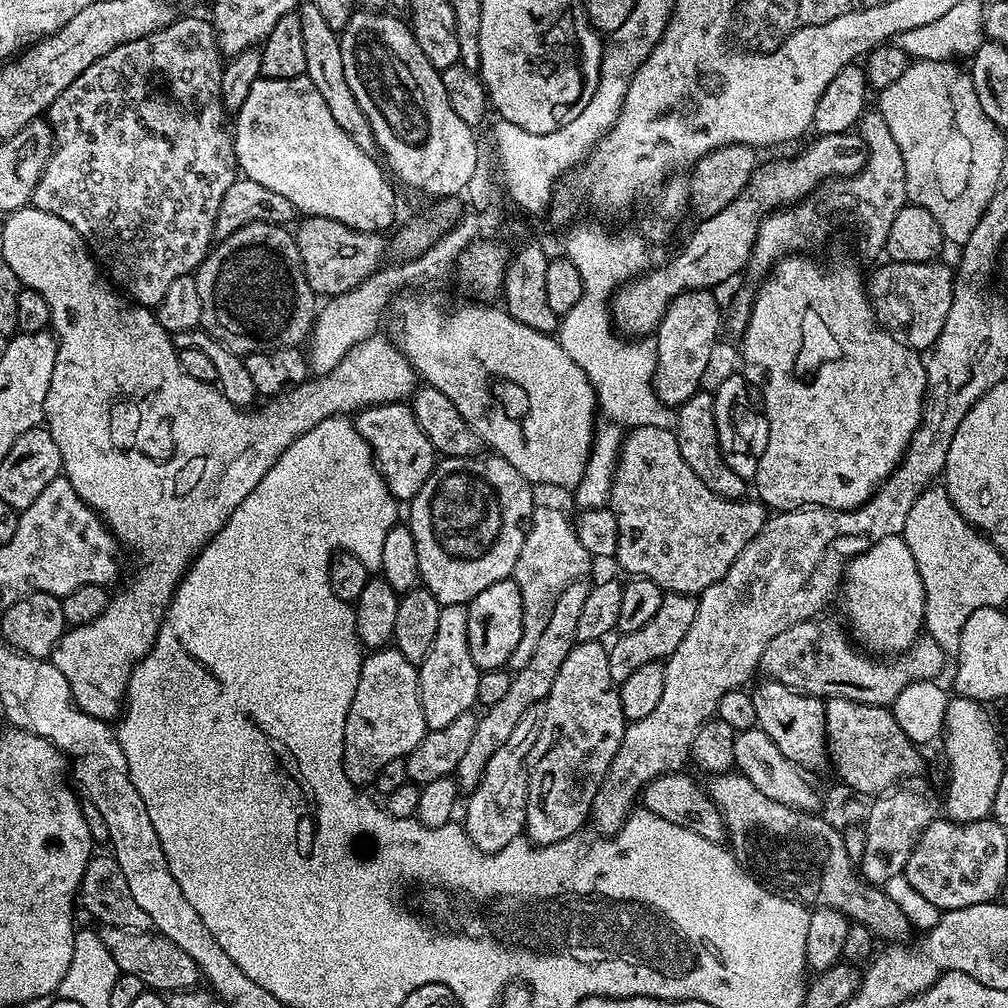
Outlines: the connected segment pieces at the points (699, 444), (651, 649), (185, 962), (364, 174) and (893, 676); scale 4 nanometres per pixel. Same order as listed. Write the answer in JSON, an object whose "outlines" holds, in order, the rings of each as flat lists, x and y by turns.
{"outlines":[[[711,391,695,392,685,404,679,405,674,416,674,431,682,458,686,458,690,470,694,470,694,474,698,474,698,478,702,478,702,482,714,490,714,494,731,500,743,500,749,495,749,481,738,478,738,474,726,466,726,458,720,452,718,426,714,422,714,395]],[[668,592,662,606,658,606,658,614,654,614,654,618,650,618,650,622,646,622,646,626,642,626,638,632,617,635,615,637,617,640,608,648,612,680,619,684,625,681,630,674,634,674,634,670,638,670,638,666,667,661,668,657,674,654,674,650,678,650,678,646,682,646,682,638,686,638,686,633,693,625,697,603,695,595]],[[101,927,99,933,106,950,110,950,121,972,134,974,134,978,142,978,142,982,149,989,161,994,171,994,195,989,199,985,196,983,201,983,200,967,194,962,194,958,178,950,174,942,162,935,153,934,151,931,123,932,117,928,106,927]],[[302,75,285,80,265,80,263,78,255,80,250,86,250,94,246,94,246,102,242,102,239,112,235,113,234,120,236,120,236,132,234,128,232,145,236,151,236,163,239,171,247,179,262,182,262,186,266,186,266,190,274,190,274,194,282,194,282,198,287,198,294,205,297,213,304,216,334,218,334,222,342,222,356,232,383,233,384,228,390,227,389,229,391,229,393,227,392,219,396,216,396,192,392,189,393,181,386,175,383,167,380,169,376,165,377,157,368,156,362,150,358,150,358,146,354,144,354,138,350,138,350,134,346,134,346,130,342,130,342,126,338,126,338,122,334,122,334,117,330,115,330,110,326,107,326,101,322,99,322,94,318,94,318,90,314,90,314,82,310,82,307,76]],[[809,618,782,630,760,659,759,671,765,672,768,680,777,680,788,688,802,690,805,696,818,696,825,701,834,698,846,698,863,704,878,704,891,706,898,698,898,694,905,690,911,683,922,683,924,681,935,681,935,676,944,668,946,653,931,638,921,638,905,652,889,655,887,658,877,658,872,654,865,654,850,639,847,631,840,632,836,624,823,624,817,618]]]}

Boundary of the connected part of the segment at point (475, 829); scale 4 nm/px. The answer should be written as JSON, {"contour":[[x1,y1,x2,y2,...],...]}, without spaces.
{"contour":[[529,714,514,726,510,738,490,758,478,786,467,797,468,809,464,812,462,827,478,850,500,852,510,842,521,839,528,801,528,755,540,733,540,721,539,715]]}

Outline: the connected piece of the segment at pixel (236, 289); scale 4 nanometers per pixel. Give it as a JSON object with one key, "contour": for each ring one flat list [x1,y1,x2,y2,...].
{"contour":[[255,220,219,241,194,273,198,298,202,298,200,328,220,340,234,354,246,357,252,352,269,352,275,348,294,348,309,339,316,322,318,297,302,270,296,237,283,224]]}

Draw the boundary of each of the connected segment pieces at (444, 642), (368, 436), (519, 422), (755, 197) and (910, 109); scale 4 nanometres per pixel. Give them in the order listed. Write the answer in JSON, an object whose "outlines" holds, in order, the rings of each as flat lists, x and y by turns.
{"outlines":[[[445,604,438,614,438,634,434,638,434,646,430,646,430,654,418,665,420,673,420,701,425,725,431,730,442,730,442,726,450,726,454,718,473,711,478,694,478,678,481,669,474,666,474,658,470,658,470,642,468,641,468,609,463,604]],[[404,402,375,404,372,408,355,413,354,423,364,441,372,447,372,455,376,458,390,494,397,502,411,502,438,463,436,448,430,438,426,438,422,426,418,426,418,418,412,413,411,407]],[[416,296,406,301,400,316,400,351,412,364,417,377,427,387,442,390,458,406,458,414,466,418,481,441,487,447,489,444,495,455,508,460,529,484,557,484,571,489,582,478,592,452,592,438,598,424,596,389,578,362,562,350,555,335,522,326,503,307,488,308,492,306,475,303,447,312,432,296]],[[859,131,817,135,815,139,813,144,806,145,804,152,798,153,796,157,788,156,773,164,761,163,748,185,738,194,738,198,734,198,734,202,730,202,730,206,726,206,726,210,699,221,700,225,693,230,684,249,673,260,666,261,661,268,653,267,647,274,641,274,617,288,610,306,615,325,632,338,655,333,660,320,678,294,690,288,715,289,715,284,720,284,749,267,758,226,769,212,796,204,833,178,853,176,856,172,861,172,868,161,868,147,864,145]],[[912,60,905,73,896,82,891,82,890,86,886,86,878,96,880,98,878,111,882,114,882,118,886,120,886,126,890,128,890,134,894,138,894,142,898,144,898,150,902,150,902,162,906,166,909,201,920,205,921,208,931,214,938,222,940,232,945,241,949,245,951,243,956,244,955,246,963,246,966,238,970,238,970,234,974,230,974,226,978,226,978,222,982,218,990,198,994,198,996,187,998,186,998,178,1002,174,1002,150,1006,147,1005,133,986,116,982,110,982,102,978,102,978,94,974,90,974,82,971,75,965,69,963,72,959,68,960,66,959,63,950,60]]]}

